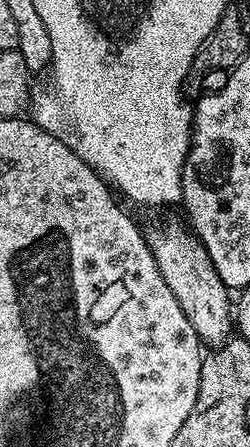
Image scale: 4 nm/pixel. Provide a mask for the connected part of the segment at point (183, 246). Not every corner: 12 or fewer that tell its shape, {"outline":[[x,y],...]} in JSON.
{"outline":[[177,225],[147,234],[200,342],[233,333],[230,290],[203,243]]}

